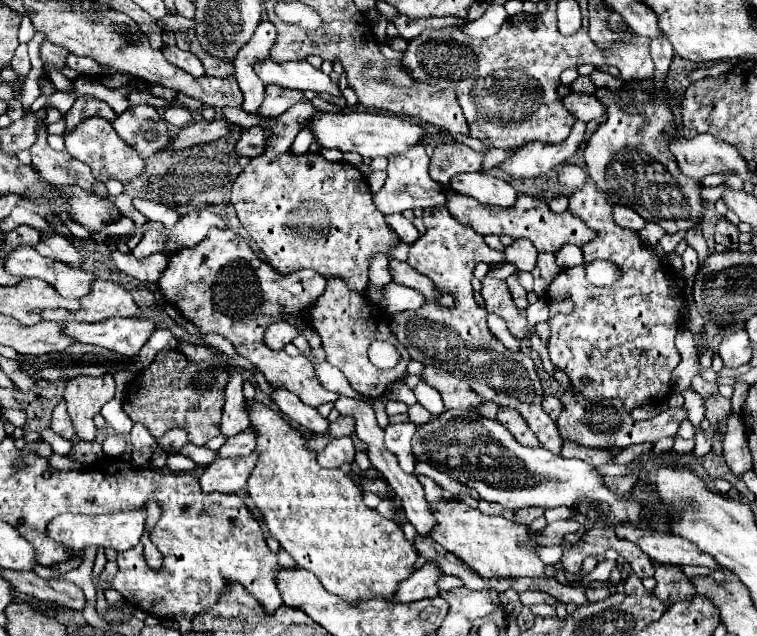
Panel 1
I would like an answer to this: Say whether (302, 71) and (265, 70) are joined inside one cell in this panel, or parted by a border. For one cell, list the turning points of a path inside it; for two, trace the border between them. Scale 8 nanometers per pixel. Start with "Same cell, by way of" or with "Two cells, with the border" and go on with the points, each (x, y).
Same cell, by way of (283, 78)

